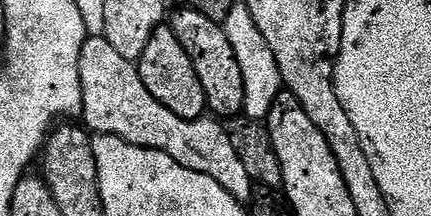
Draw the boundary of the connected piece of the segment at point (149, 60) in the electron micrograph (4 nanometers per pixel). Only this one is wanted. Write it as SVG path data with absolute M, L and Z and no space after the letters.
M161 25L155 29L136 66L140 81L144 81L144 89L148 89L164 109L176 113L181 119L201 119L207 114L204 85L200 85L200 77L196 77L196 65L192 57L184 53L184 45L176 41L176 33L170 26Z

